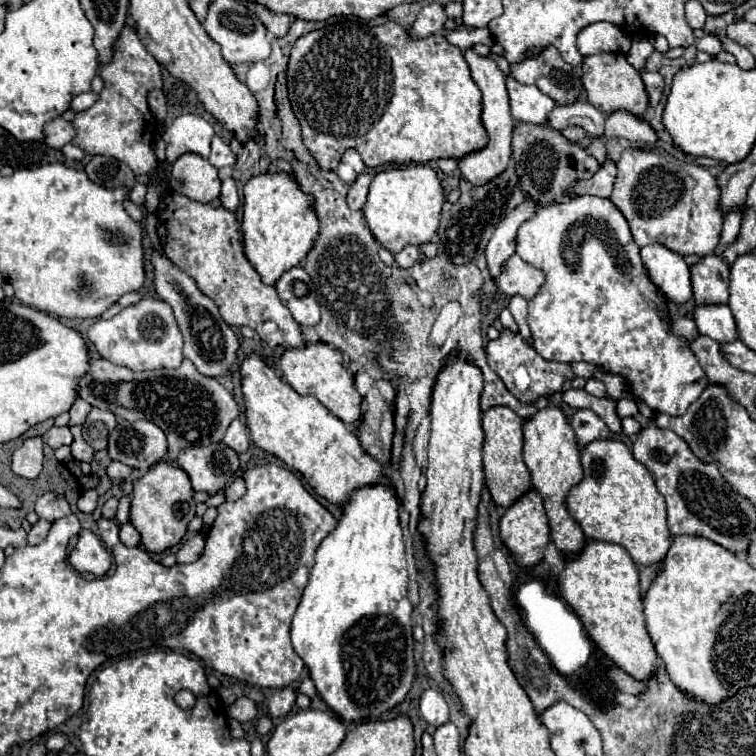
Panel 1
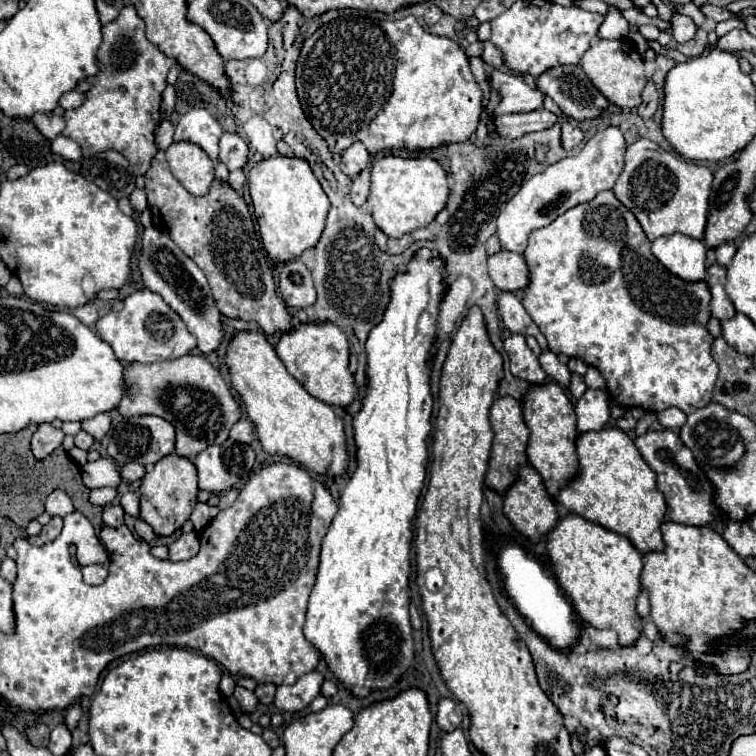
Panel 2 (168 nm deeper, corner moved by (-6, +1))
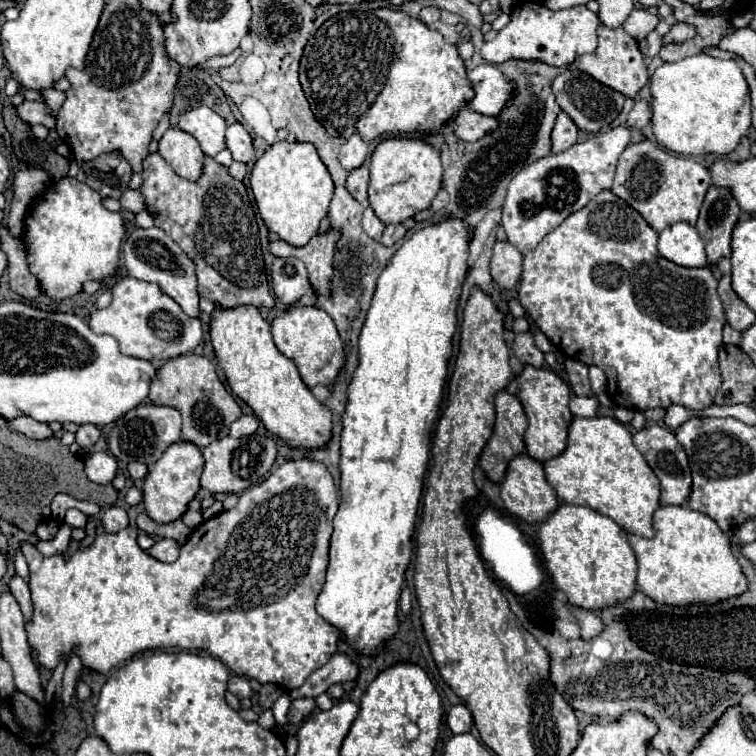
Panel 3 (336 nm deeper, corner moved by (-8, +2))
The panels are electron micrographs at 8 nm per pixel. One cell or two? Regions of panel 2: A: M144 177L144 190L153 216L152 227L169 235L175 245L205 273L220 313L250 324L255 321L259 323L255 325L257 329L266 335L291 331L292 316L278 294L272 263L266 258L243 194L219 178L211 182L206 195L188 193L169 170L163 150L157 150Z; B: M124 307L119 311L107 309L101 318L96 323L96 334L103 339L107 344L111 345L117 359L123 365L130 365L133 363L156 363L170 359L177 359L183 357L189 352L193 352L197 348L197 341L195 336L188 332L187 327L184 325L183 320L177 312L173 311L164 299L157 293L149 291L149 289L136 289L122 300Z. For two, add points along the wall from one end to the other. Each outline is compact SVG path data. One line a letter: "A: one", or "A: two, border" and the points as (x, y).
A: one
B: one

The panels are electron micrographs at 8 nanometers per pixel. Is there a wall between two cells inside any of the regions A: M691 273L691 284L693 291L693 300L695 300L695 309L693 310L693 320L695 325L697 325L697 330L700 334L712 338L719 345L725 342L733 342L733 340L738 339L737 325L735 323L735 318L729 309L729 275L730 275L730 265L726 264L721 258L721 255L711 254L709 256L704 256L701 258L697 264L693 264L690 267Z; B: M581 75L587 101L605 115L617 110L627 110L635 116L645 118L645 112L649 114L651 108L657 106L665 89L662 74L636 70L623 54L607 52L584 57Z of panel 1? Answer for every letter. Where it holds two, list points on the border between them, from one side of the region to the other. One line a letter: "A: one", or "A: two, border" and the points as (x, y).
A: two, border (727, 303), (698, 303), (696, 305)
B: two, border (640, 71), (640, 78), (644, 84), (651, 107)

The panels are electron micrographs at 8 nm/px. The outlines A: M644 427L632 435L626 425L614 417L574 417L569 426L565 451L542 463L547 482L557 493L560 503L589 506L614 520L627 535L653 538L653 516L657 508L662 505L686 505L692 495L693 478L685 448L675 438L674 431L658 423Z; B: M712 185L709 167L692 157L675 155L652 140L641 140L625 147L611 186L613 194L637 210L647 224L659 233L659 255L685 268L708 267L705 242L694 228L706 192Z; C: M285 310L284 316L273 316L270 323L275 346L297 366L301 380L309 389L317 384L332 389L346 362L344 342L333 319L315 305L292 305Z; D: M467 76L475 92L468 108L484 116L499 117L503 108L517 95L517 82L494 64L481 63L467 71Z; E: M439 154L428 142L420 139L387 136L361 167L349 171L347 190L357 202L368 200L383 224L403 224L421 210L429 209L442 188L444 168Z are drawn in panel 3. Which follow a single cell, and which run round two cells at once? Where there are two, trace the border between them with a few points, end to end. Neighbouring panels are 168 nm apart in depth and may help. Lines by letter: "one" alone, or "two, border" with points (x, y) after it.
A: two, border (632, 435), (632, 442), (658, 480), (659, 501), (662, 504)
B: two, border (693, 227), (684, 221), (677, 221), (667, 225), (659, 233)
C: one
D: one
E: two, border (369, 158), (369, 179), (368, 199)

